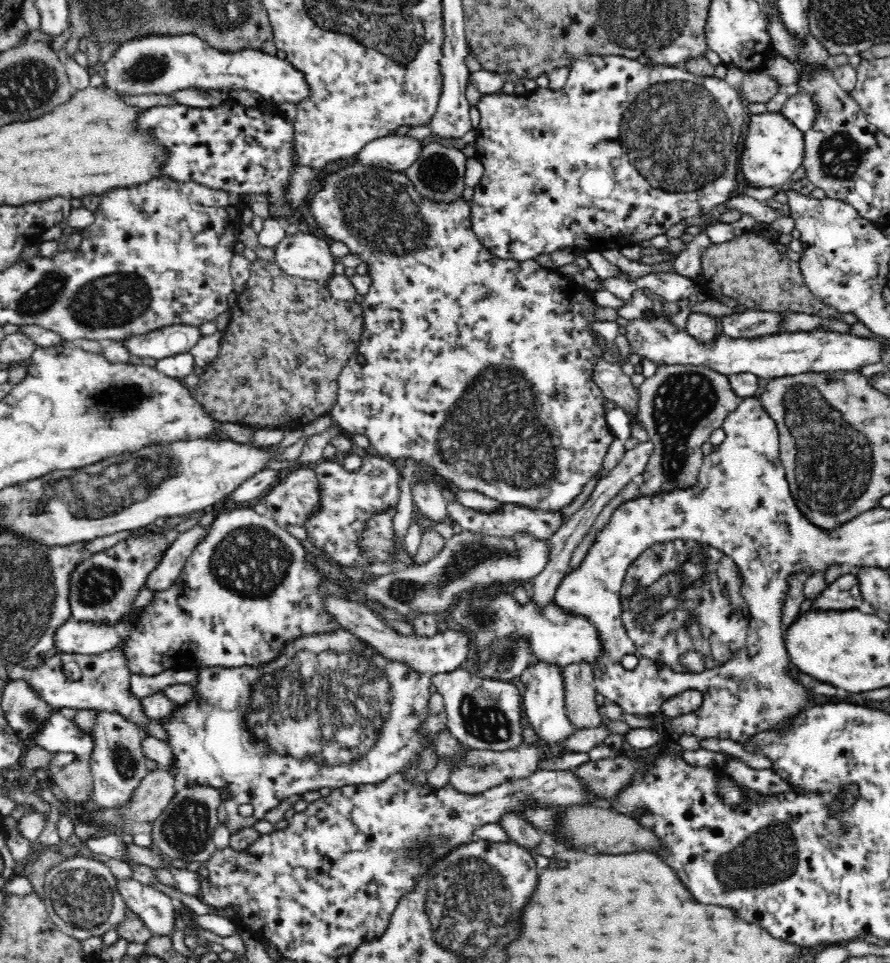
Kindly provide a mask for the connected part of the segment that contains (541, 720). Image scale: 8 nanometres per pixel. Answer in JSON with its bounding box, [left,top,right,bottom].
[519,664,579,760]

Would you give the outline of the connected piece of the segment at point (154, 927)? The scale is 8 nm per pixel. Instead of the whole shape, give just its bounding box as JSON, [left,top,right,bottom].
[118,876,178,938]

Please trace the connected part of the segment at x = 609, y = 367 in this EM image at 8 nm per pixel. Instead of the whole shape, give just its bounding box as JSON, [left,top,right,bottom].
[594,362,648,442]

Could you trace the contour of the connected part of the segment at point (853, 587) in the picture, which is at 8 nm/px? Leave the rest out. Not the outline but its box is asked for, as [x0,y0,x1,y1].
[812,570,864,609]

